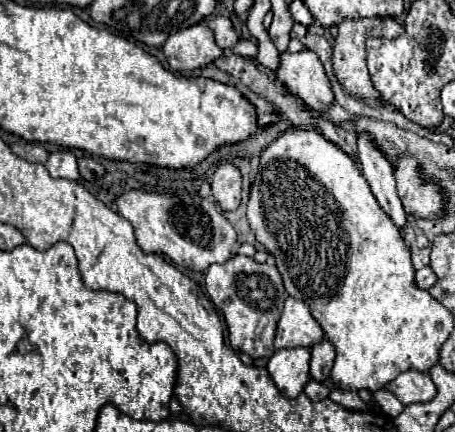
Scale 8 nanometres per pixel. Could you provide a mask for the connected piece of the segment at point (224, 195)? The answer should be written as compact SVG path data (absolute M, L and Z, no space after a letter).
M229 163L219 165L211 179L211 191L223 211L235 211L241 203L241 173Z

